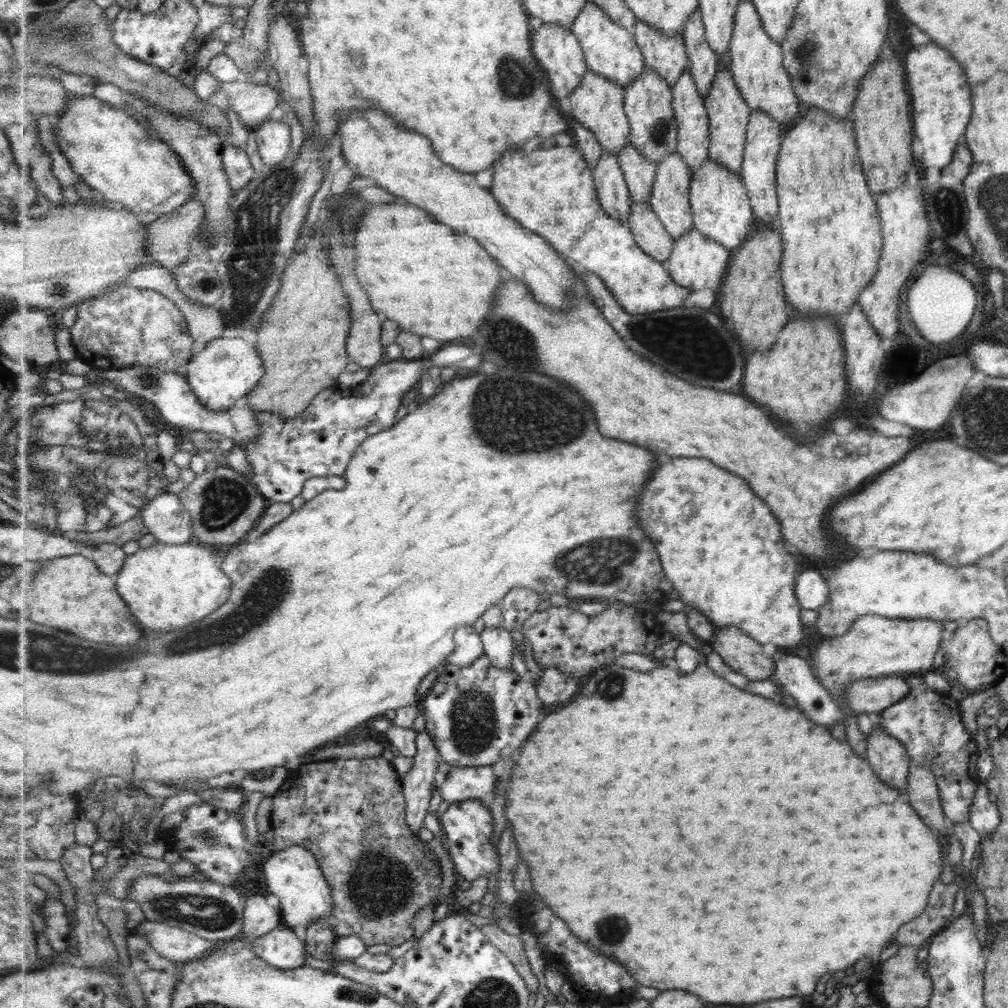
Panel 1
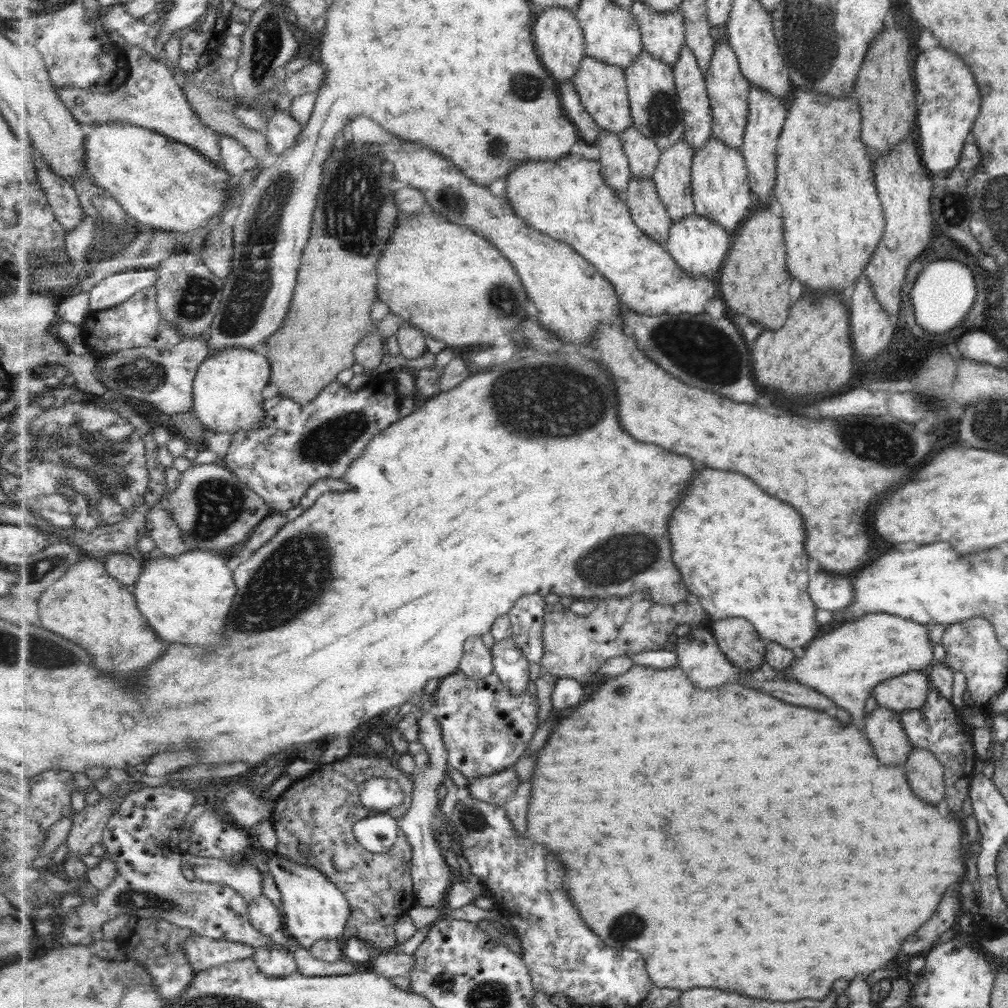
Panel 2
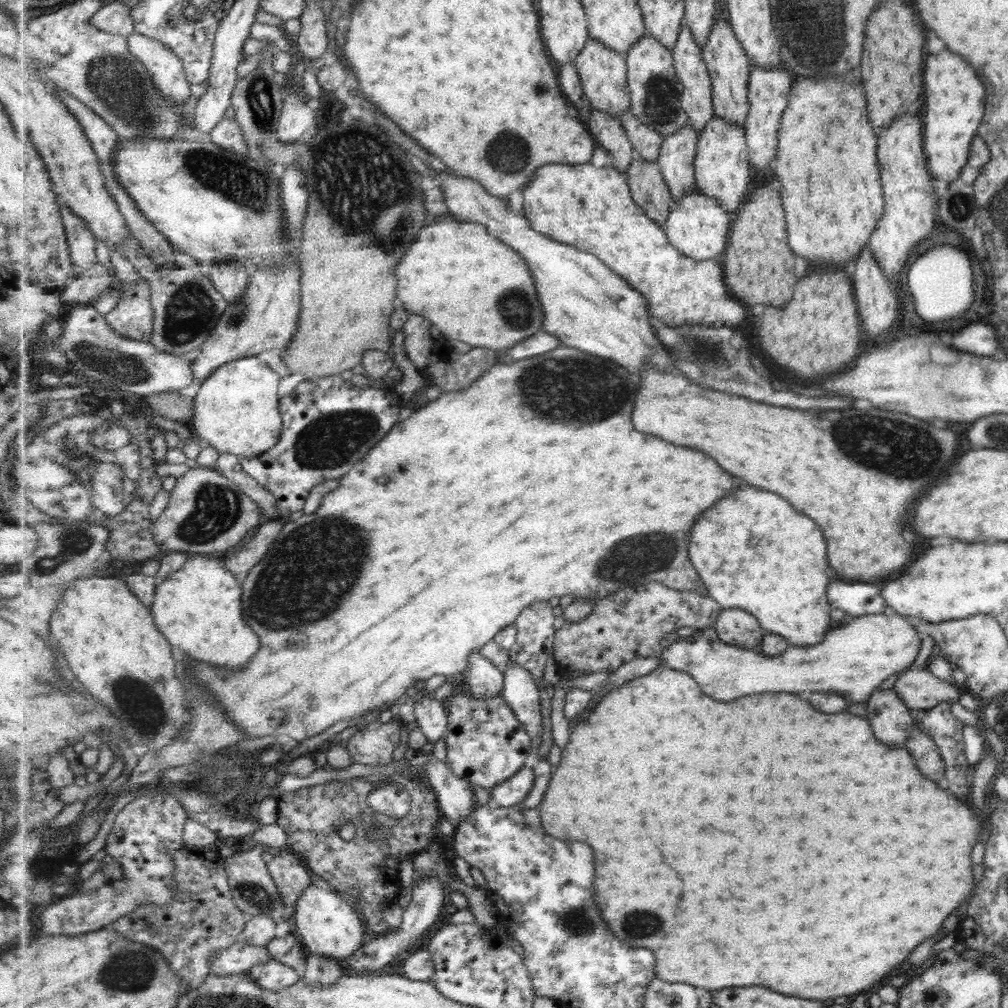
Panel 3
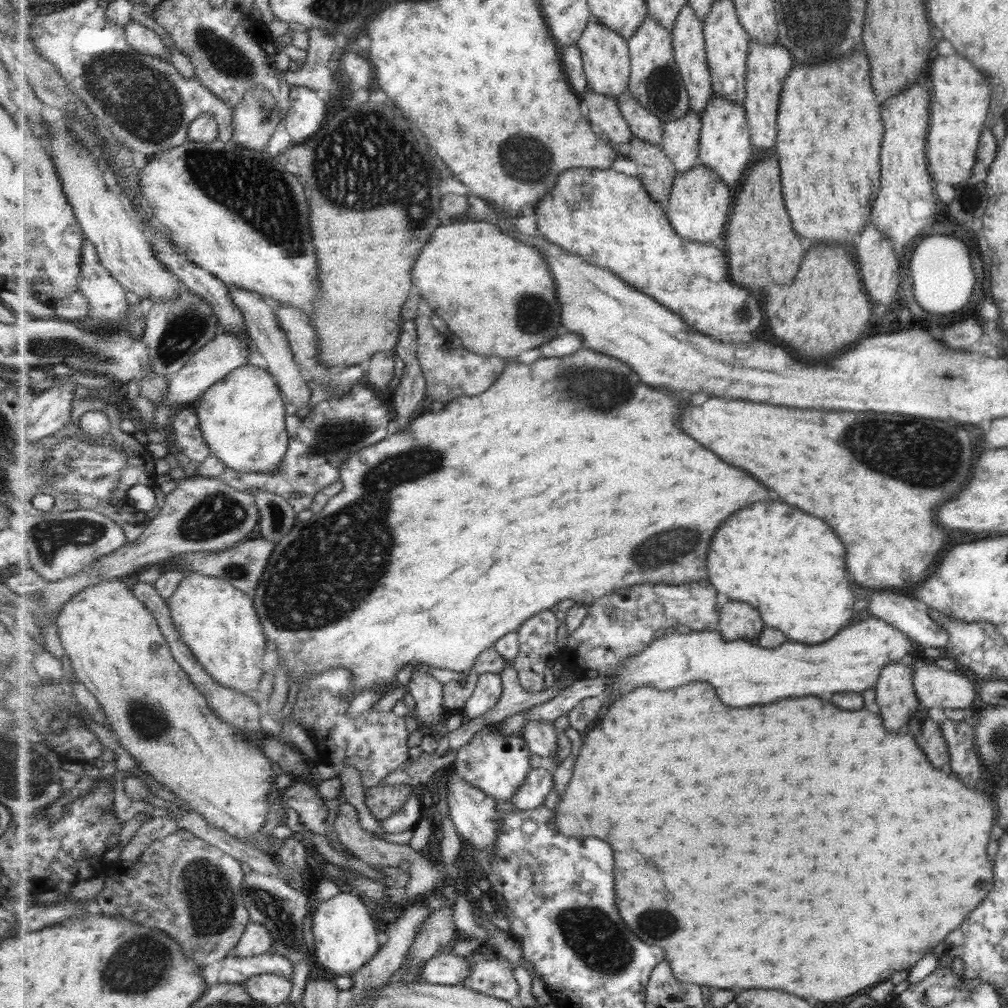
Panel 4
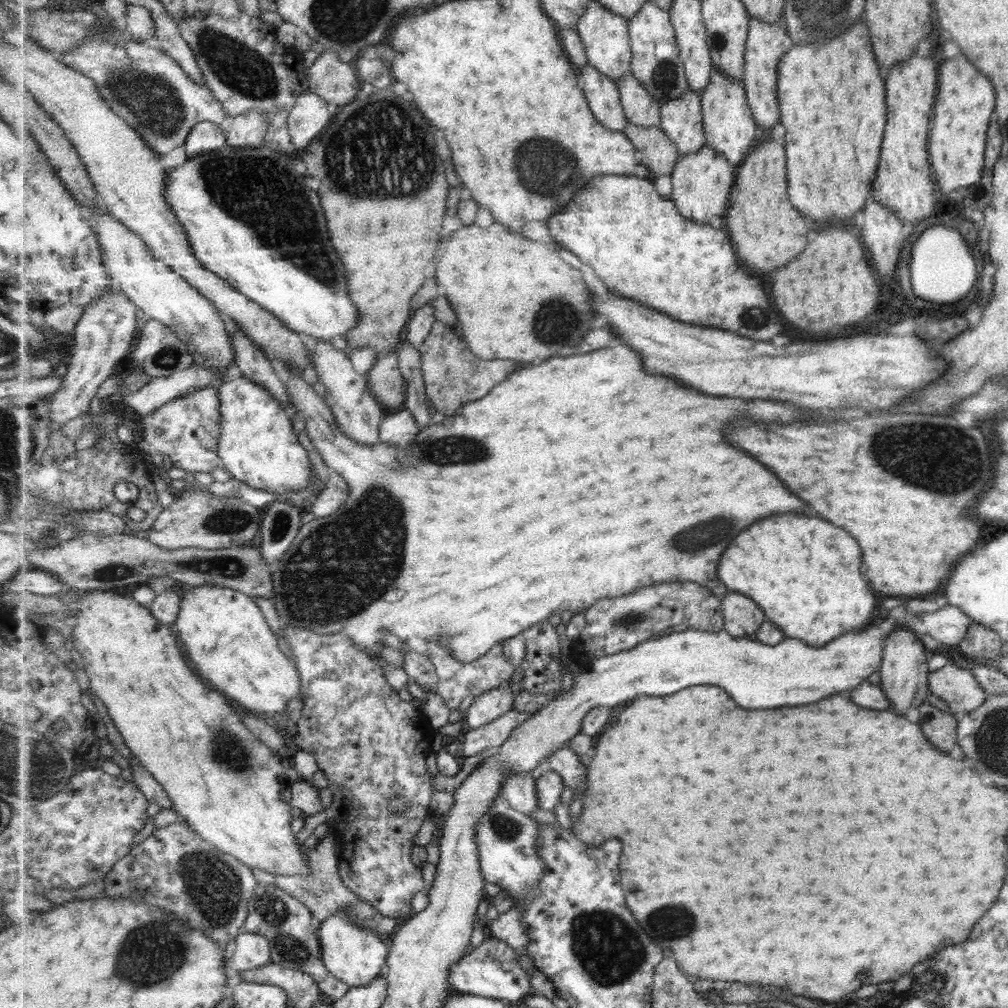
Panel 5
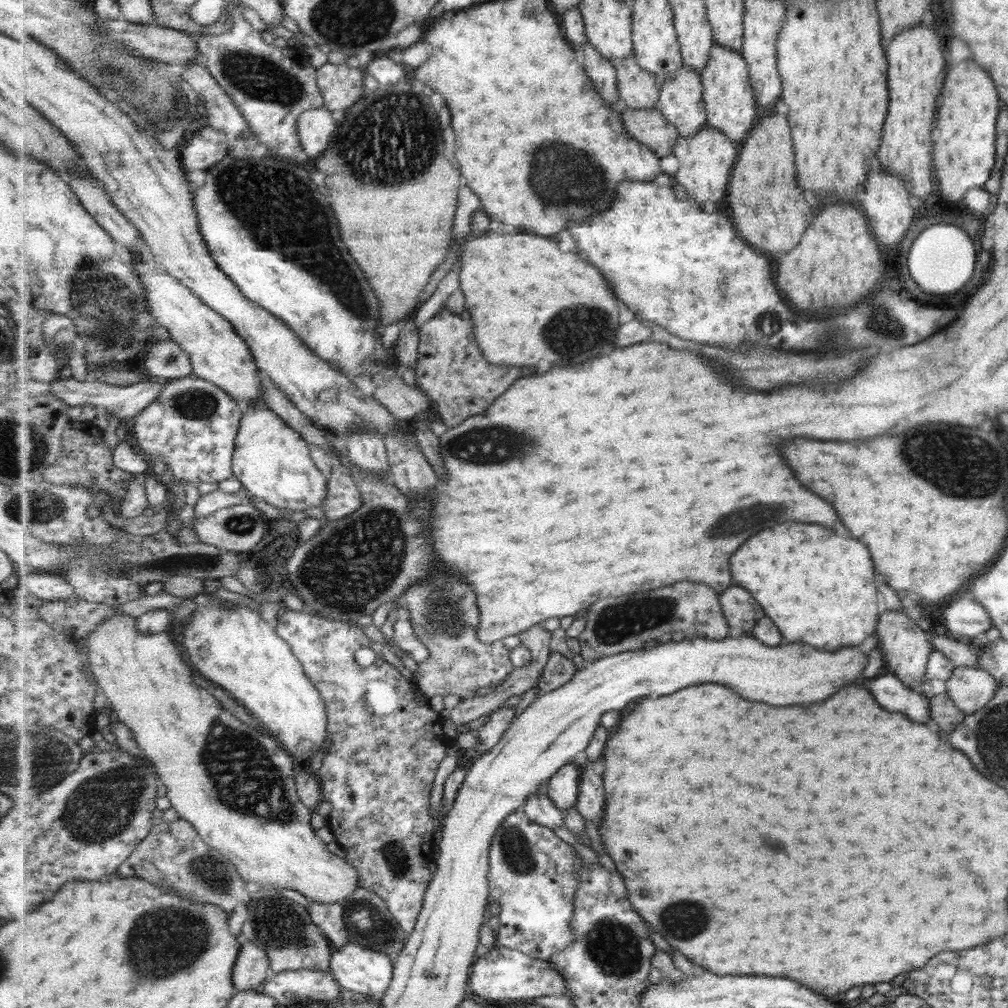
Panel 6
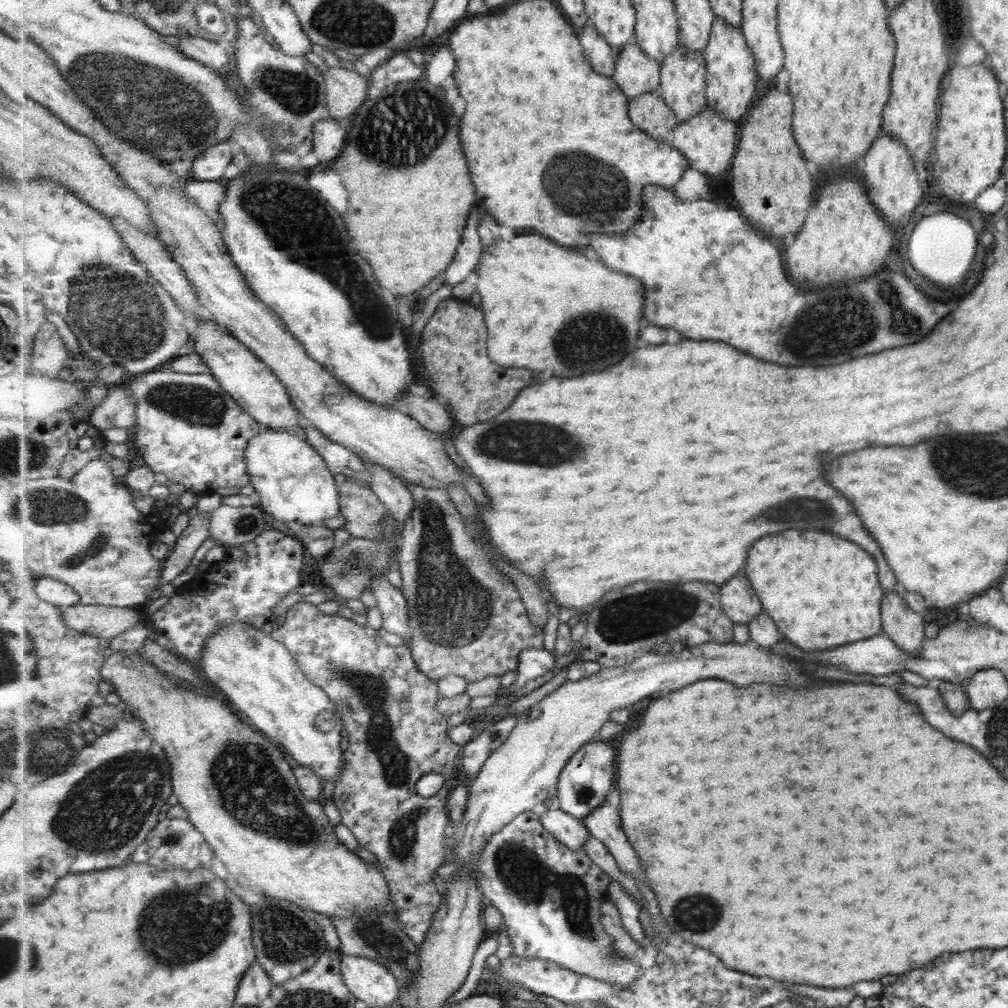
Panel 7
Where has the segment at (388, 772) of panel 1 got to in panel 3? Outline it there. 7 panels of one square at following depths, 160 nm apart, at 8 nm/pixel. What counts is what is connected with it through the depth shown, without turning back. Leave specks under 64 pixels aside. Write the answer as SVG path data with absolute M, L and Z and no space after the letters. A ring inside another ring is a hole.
M398 776L399 784L406 786L412 798L408 815L397 822L393 817L373 810L368 796L380 783L365 780L363 777L346 781L325 782L294 791L279 793L276 796L280 808L279 825L287 832L285 846L302 861L303 865L319 876L332 890L345 896L351 888L360 889L361 900L351 900L363 917L368 928L378 935L390 932L392 928L383 919L381 911L391 906L403 888L399 880L399 864L403 858L411 857L420 850L427 850L435 838L433 824L441 817L435 789L426 780L411 780L407 776ZM344 818L352 820L356 826L356 835L345 839L340 835ZM371 825L387 827L390 834L384 840L366 838L366 830Z

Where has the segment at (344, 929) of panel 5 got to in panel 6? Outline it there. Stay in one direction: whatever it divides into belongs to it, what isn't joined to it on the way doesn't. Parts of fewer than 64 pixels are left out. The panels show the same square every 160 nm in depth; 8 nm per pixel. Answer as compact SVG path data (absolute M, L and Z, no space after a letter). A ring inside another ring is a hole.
M350 942L342 947L334 948L330 965L332 975L336 977L337 982L343 989L358 992L369 997L375 997L376 999L381 999L383 997L385 991L388 990L389 985L392 983L394 975L393 960L389 958L388 954L379 952L375 949L368 949L365 945L360 945L354 942Z

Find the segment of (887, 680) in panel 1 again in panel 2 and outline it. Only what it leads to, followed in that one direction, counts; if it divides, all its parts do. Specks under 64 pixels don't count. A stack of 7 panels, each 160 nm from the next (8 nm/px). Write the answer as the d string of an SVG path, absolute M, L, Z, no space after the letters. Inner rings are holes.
M910 671L900 676L882 680L872 693L877 707L900 713L915 710L925 704L929 688L926 671Z

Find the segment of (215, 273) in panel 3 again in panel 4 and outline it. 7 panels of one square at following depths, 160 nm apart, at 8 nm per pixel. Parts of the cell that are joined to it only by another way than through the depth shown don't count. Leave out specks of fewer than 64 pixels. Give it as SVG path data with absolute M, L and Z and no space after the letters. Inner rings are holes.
M231 285L231 299L233 303L239 307L242 315L245 317L245 326L252 338L252 346L266 360L268 371L273 375L273 378L280 385L280 389L287 398L287 402L293 404L297 408L307 406L311 402L312 386L301 376L299 366L293 360L292 345L289 342L287 332L280 327L280 321L276 317L273 305L259 294L253 294L244 288L237 288Z

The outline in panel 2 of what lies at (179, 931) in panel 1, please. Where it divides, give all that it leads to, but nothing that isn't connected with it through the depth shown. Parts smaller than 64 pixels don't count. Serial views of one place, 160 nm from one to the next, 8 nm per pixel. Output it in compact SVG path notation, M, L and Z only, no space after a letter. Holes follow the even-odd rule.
M197 935L184 944L184 951L196 972L220 967L238 960L253 958L256 948L241 941L217 940Z

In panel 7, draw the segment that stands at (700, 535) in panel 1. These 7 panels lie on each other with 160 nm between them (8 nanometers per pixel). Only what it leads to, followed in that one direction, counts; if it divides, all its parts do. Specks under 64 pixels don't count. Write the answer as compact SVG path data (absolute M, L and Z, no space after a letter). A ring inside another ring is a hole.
M789 530L763 536L749 552L749 568L745 568L757 596L765 604L767 614L775 618L785 638L801 650L829 650L839 644L868 639L881 634L880 602L884 592L877 584L875 562L871 556L849 540L815 530Z

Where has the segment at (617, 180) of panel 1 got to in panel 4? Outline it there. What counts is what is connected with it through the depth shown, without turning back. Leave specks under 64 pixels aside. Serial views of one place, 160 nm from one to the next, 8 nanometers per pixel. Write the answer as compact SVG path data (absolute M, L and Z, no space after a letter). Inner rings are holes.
M588 86L581 100L593 126L616 147L625 150L632 141L633 134L617 98L601 94Z

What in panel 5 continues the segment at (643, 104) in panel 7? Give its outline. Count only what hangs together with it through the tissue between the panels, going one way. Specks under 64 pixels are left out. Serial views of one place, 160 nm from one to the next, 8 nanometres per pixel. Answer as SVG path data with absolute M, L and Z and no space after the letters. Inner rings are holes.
M629 122L624 133L636 145L639 155L642 155L651 178L673 175L677 160L680 158L680 150L676 141L671 140L663 128L647 128Z

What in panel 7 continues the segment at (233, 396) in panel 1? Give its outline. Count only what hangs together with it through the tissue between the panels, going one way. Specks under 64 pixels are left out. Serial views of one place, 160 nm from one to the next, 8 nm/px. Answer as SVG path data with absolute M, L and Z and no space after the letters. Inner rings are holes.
M265 428L248 442L245 453L252 486L260 497L260 507L281 522L315 524L340 515L340 489L321 453L302 436Z

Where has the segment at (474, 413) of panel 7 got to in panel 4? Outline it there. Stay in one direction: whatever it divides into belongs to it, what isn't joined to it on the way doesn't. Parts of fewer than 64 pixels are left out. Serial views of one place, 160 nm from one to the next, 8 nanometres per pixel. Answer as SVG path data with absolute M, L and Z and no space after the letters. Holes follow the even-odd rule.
M424 310L415 321L418 343L420 344L420 367L428 383L427 396L429 400L447 404L463 395L477 396L483 394L504 374L504 368L508 366L505 357L483 356L481 353L471 352L467 348L455 348L447 335L439 332L433 326L427 310Z

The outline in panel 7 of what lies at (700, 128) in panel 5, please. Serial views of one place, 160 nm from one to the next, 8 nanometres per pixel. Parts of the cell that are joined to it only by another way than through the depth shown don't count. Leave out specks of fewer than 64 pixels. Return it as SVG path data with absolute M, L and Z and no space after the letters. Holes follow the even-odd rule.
M680 44L677 50L664 60L663 64L659 95L664 97L665 104L668 104L676 112L676 117L681 123L687 122L709 105L705 55L701 50L693 50Z

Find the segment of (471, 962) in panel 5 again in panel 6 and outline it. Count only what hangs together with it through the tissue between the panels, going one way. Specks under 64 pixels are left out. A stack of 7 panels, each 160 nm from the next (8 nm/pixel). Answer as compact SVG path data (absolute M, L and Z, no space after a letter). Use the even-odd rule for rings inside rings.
M497 945L486 955L477 958L472 964L469 977L469 990L488 1001L520 1000L539 998L539 996L565 996L572 1002L574 994L566 985L564 976L554 969L548 960L533 958L520 950Z

